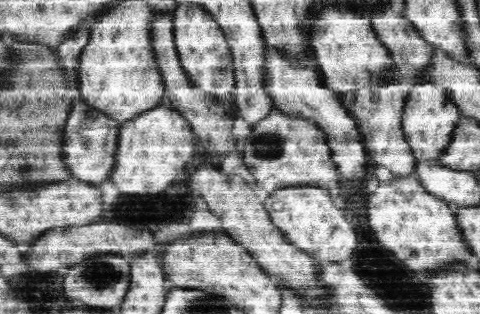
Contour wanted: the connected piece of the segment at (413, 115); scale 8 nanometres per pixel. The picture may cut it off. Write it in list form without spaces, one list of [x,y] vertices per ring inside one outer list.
[[[432,81],[416,84],[409,95],[410,99],[405,101],[403,113],[404,133],[406,133],[408,144],[418,159],[426,161],[436,159],[438,161],[448,153],[448,149],[452,145],[458,122],[463,117],[462,109],[452,103],[452,97],[445,87],[434,85]]]

